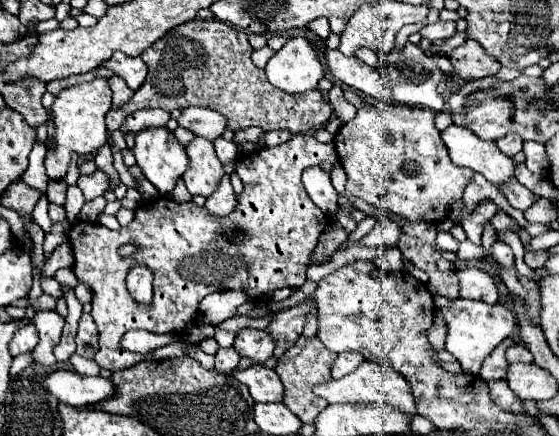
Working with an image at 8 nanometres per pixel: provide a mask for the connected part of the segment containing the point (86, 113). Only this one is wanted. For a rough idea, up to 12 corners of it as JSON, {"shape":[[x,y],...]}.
{"shape":[[102,77],[68,87],[52,105],[46,175],[62,179],[72,153],[106,145],[112,91]]}

